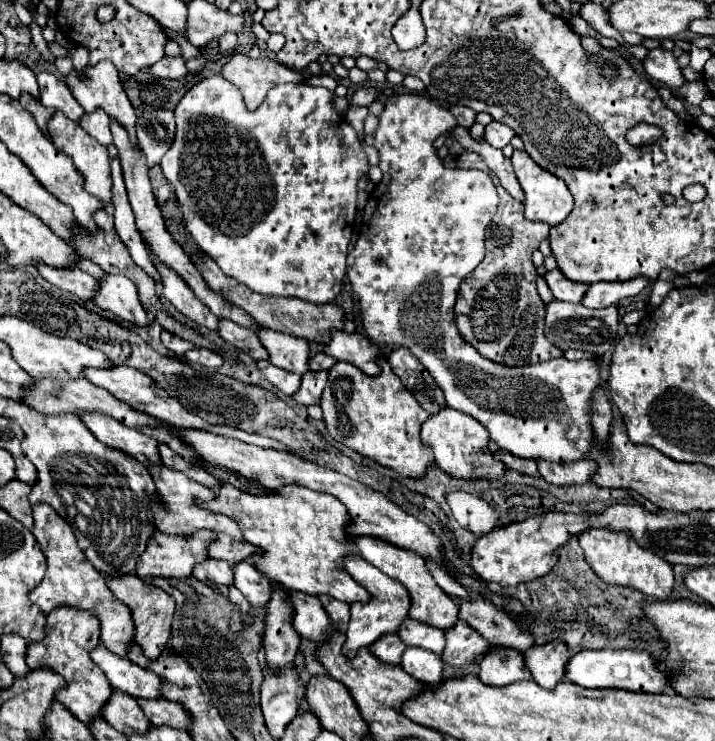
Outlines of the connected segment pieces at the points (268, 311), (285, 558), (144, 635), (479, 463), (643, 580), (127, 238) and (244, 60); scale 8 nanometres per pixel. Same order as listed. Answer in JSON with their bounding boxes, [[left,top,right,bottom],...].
[[192,252,344,344],[198,484,368,604],[108,574,174,660],[422,406,504,480],[580,528,674,600],[110,158,160,284],[220,52,304,110]]

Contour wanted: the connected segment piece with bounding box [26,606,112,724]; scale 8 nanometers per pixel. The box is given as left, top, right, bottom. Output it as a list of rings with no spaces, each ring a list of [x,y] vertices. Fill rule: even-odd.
[[[64,606],[48,612],[44,640],[30,644],[26,650],[26,664],[30,668],[50,666],[56,672],[60,672],[60,676],[64,676],[68,684],[60,692],[56,692],[56,700],[62,702],[84,724],[92,716],[100,714],[102,706],[106,704],[112,692],[112,686],[108,684],[104,672],[100,672],[100,668],[96,668],[96,664],[90,658],[90,648],[96,648],[98,640],[100,640],[100,626],[98,626],[96,614],[88,610]]]

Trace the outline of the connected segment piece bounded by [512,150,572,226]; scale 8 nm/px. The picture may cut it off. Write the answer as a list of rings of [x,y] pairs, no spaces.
[[[514,150],[512,154],[512,164],[518,176],[518,182],[526,194],[526,210],[524,216],[528,220],[536,220],[536,222],[546,222],[550,226],[558,226],[572,210],[572,194],[568,192],[564,180],[560,180],[558,176],[552,176],[548,170],[540,168],[524,150]]]

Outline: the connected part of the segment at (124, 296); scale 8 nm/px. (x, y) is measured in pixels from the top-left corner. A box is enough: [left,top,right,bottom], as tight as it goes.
[94,274,150,326]

